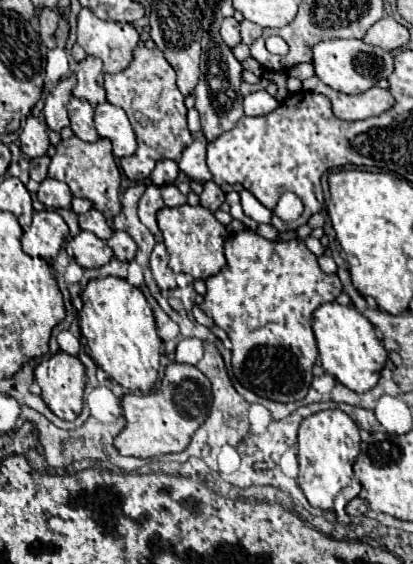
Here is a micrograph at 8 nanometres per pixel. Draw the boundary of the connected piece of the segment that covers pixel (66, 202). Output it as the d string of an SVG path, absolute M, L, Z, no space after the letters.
M46 178L38 188L38 200L46 208L72 208L72 192L64 182Z

